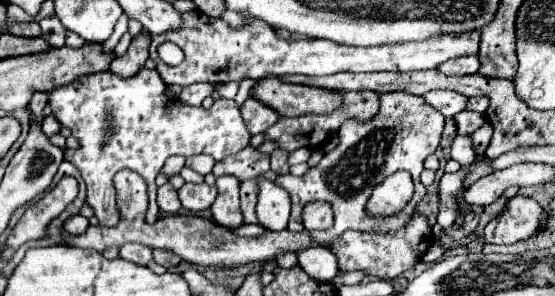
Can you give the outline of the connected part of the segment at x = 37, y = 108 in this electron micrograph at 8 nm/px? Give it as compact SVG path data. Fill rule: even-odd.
M35 94L33 96L33 100L31 100L31 104L29 104L29 108L31 108L31 112L33 112L33 116L35 116L35 120L37 122L43 122L43 108L45 108L45 104L47 104L47 96L43 96L43 94Z

